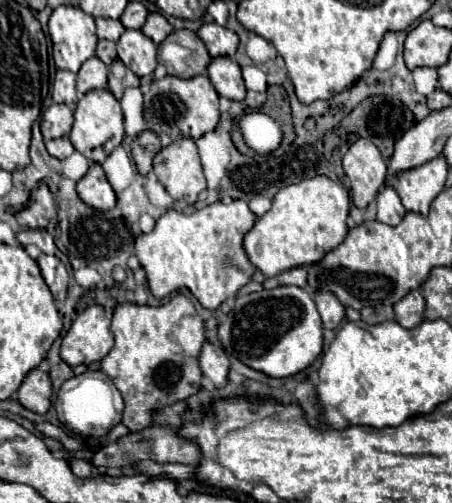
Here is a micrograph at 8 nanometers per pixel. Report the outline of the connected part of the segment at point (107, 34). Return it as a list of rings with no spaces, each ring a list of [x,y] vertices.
[[[98,17],[96,19],[96,27],[98,27],[98,31],[96,31],[98,39],[108,39],[108,41],[114,41],[114,43],[124,33],[124,25],[120,21],[114,21],[114,19],[102,19],[102,17]]]

